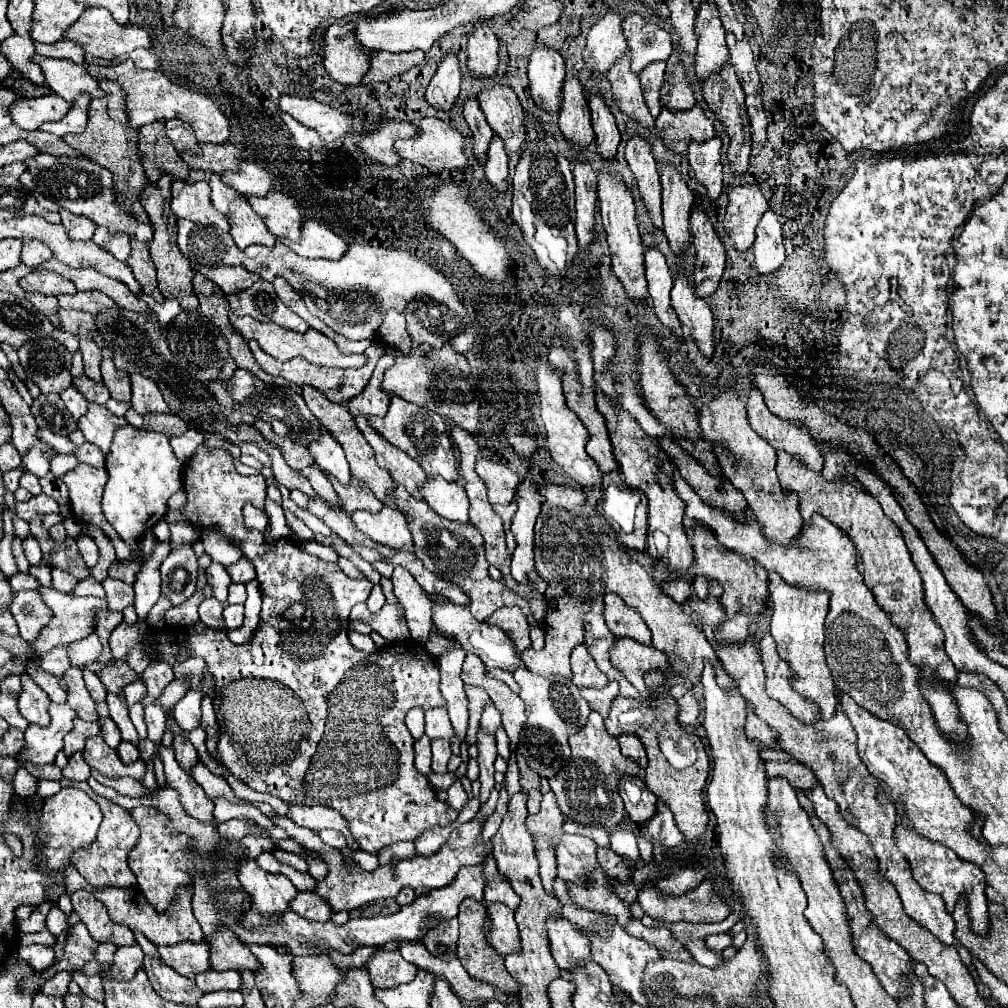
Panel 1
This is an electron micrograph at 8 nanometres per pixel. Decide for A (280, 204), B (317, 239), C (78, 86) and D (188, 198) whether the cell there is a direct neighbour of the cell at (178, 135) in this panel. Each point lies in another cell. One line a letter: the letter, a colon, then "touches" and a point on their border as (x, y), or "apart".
A: apart
B: apart
C: apart
D: apart

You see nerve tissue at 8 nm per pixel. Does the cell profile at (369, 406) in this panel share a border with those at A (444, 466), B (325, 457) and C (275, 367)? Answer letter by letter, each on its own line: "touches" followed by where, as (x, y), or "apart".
A: touches (386, 411)
B: apart
C: touches (368, 380)

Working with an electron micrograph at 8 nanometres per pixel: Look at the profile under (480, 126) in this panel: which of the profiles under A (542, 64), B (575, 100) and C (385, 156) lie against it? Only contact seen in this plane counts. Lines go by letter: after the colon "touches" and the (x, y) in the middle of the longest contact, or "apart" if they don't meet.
A: apart
B: apart
C: apart

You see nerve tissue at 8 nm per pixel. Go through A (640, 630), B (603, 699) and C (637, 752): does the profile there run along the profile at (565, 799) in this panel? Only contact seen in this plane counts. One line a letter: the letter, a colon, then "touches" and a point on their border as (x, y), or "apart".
A: apart
B: touches (598, 714)
C: touches (627, 756)

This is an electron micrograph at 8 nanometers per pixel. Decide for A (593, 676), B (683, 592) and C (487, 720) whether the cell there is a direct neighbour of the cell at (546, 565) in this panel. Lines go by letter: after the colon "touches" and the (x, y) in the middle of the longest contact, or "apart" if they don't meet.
A: touches (570, 657)
B: touches (670, 596)
C: apart

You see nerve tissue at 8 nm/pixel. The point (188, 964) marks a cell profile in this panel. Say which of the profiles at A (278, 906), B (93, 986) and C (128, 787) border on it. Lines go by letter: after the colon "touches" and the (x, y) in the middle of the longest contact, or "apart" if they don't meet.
A: apart
B: apart
C: apart

